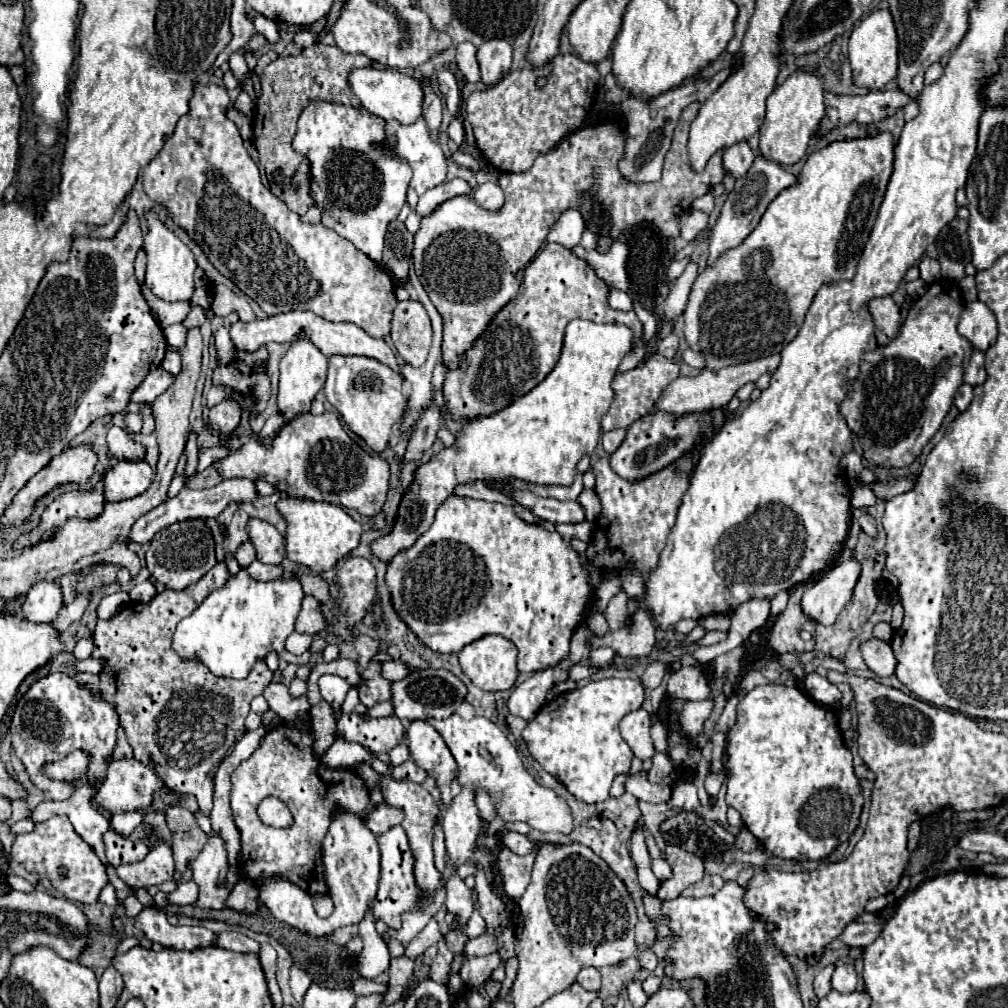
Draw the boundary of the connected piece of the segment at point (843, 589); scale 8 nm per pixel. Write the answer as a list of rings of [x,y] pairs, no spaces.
[[[854,560],[838,562],[824,572],[802,596],[802,610],[808,618],[832,626],[846,602],[852,598],[852,588],[860,576],[860,566]]]

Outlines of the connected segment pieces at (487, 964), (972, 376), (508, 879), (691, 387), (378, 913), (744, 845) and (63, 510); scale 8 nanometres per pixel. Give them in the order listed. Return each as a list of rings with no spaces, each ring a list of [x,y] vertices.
[[[462,956],[460,976],[464,984],[478,986],[488,980],[488,976],[498,964],[500,964],[500,956]]]
[[[974,350],[972,352],[972,358],[970,358],[970,364],[964,372],[964,382],[970,384],[970,386],[978,386],[986,380],[986,370],[984,370],[984,352],[980,350]]]
[[[508,848],[498,852],[498,870],[500,870],[500,892],[508,902],[518,900],[526,886],[530,884],[530,870],[534,864],[536,850],[524,858],[516,856]]]
[[[766,356],[760,360],[752,360],[752,362],[744,362],[744,364],[734,364],[728,368],[720,368],[720,372],[712,372],[710,368],[704,368],[696,378],[686,378],[686,376],[678,376],[668,388],[666,388],[666,396],[662,394],[656,410],[666,410],[672,412],[676,416],[682,414],[690,414],[690,412],[702,412],[702,410],[710,410],[710,408],[722,408],[726,406],[736,392],[748,384],[748,382],[756,382],[762,374],[766,372],[774,372],[780,364],[780,356]]]
[[[394,826],[386,834],[378,836],[378,844],[382,856],[382,872],[380,872],[380,884],[378,884],[378,894],[374,898],[372,914],[374,920],[382,920],[390,928],[400,928],[402,914],[418,908],[420,902],[424,900],[424,892],[420,892],[420,886],[412,876],[412,850],[408,848],[406,832],[400,826]]]
[[[742,828],[742,832],[736,836],[736,844],[742,852],[752,852],[758,848],[758,840],[746,828]]]
[[[98,482],[94,492],[68,492],[62,494],[58,500],[54,500],[48,510],[42,514],[40,526],[32,532],[22,534],[16,540],[16,548],[32,546],[44,538],[50,538],[54,530],[70,516],[76,518],[96,518],[102,512],[104,506],[104,494],[102,494],[102,482]]]

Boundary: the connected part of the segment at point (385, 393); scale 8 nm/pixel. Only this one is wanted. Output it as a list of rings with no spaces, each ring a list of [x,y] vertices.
[[[330,356],[324,394],[326,400],[340,412],[348,428],[380,454],[386,450],[392,430],[402,424],[408,408],[402,384],[404,378],[378,360],[366,356]]]

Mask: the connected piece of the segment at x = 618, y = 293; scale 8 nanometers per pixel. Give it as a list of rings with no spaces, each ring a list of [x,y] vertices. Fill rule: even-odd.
[[[610,290],[608,302],[610,302],[610,308],[614,308],[614,310],[624,310],[624,312],[632,310],[632,300],[630,300],[630,296],[628,296],[626,292],[622,292],[622,290]]]

